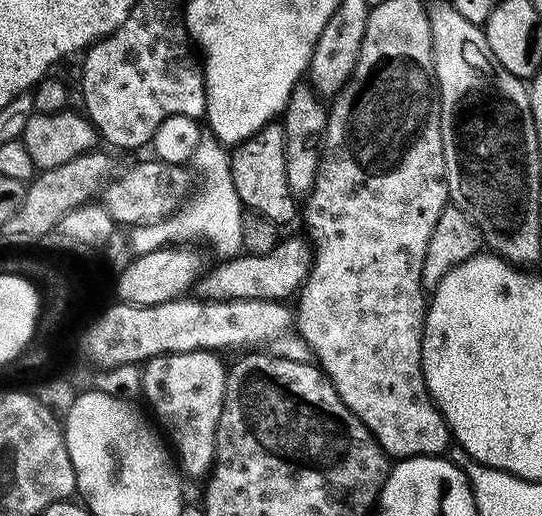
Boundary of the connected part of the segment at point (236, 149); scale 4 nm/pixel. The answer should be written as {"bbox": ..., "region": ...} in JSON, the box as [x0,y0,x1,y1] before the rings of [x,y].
{"bbox":[230,123,299,227],"region":[[[271,123],[246,137],[239,145],[233,146],[230,153],[230,174],[236,187],[236,195],[240,195],[243,206],[249,212],[264,215],[264,219],[272,219],[279,227],[299,216],[299,202],[288,187],[288,174],[284,172],[284,127],[280,123]]]}

